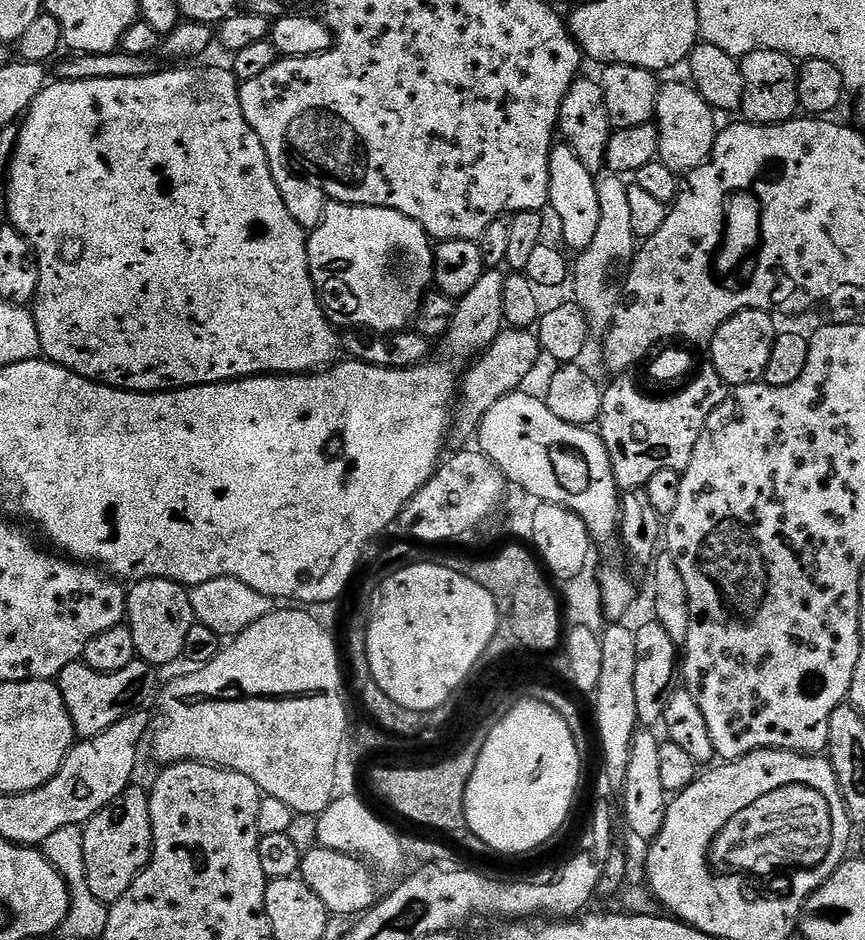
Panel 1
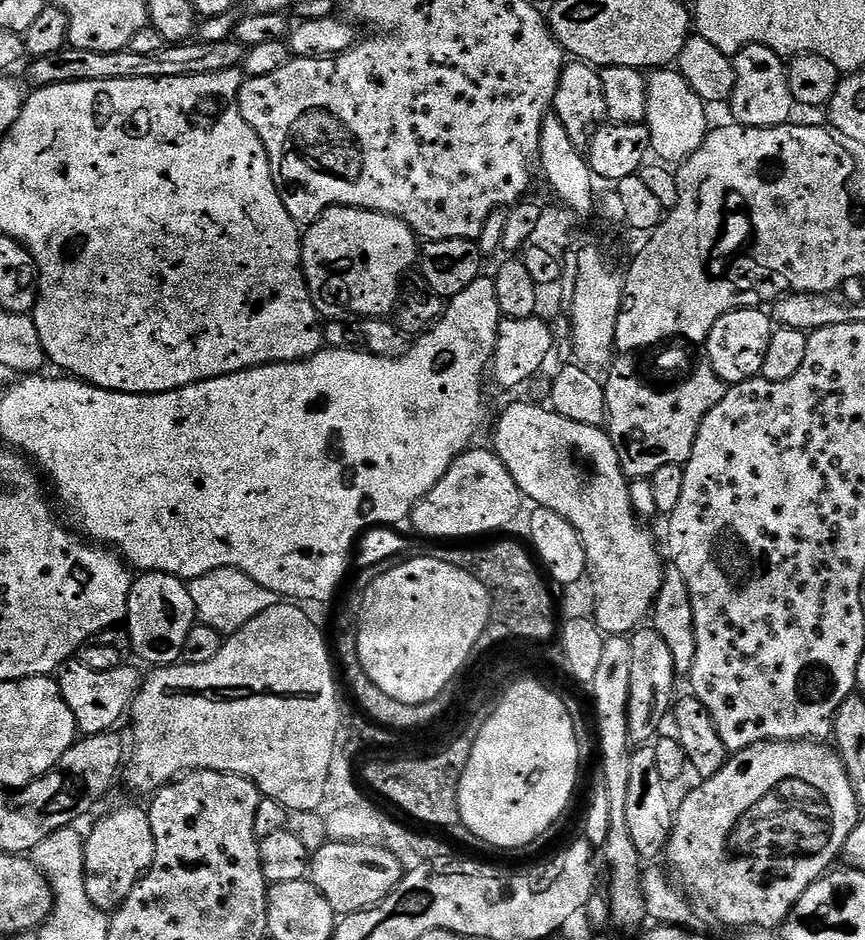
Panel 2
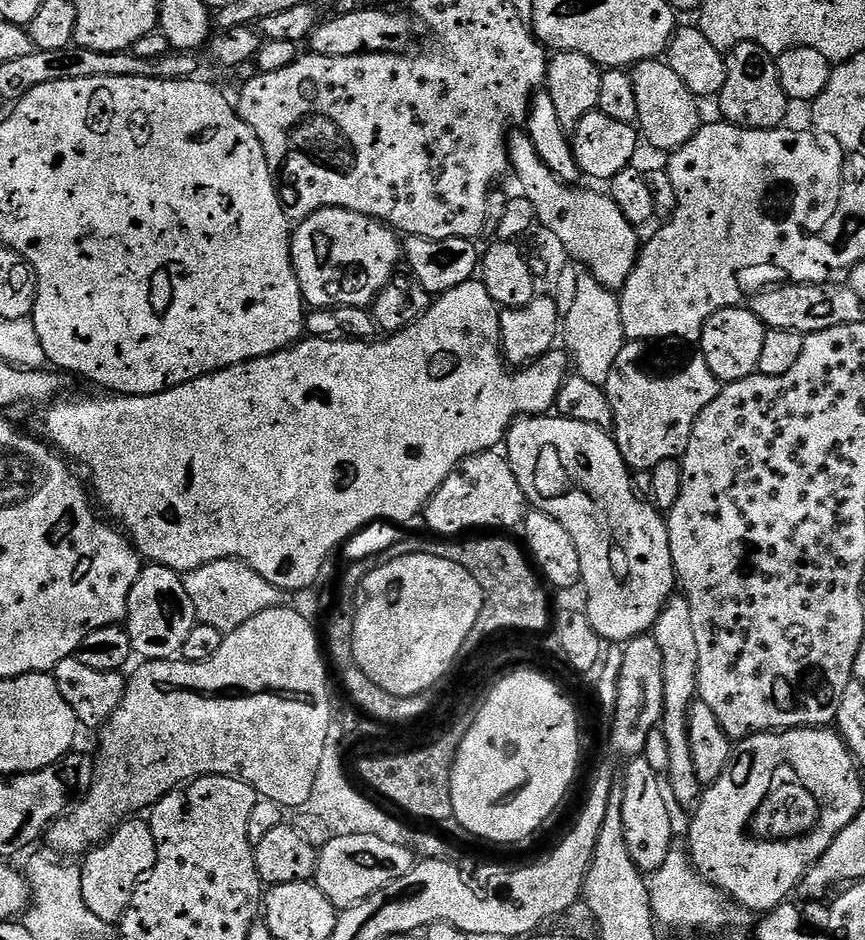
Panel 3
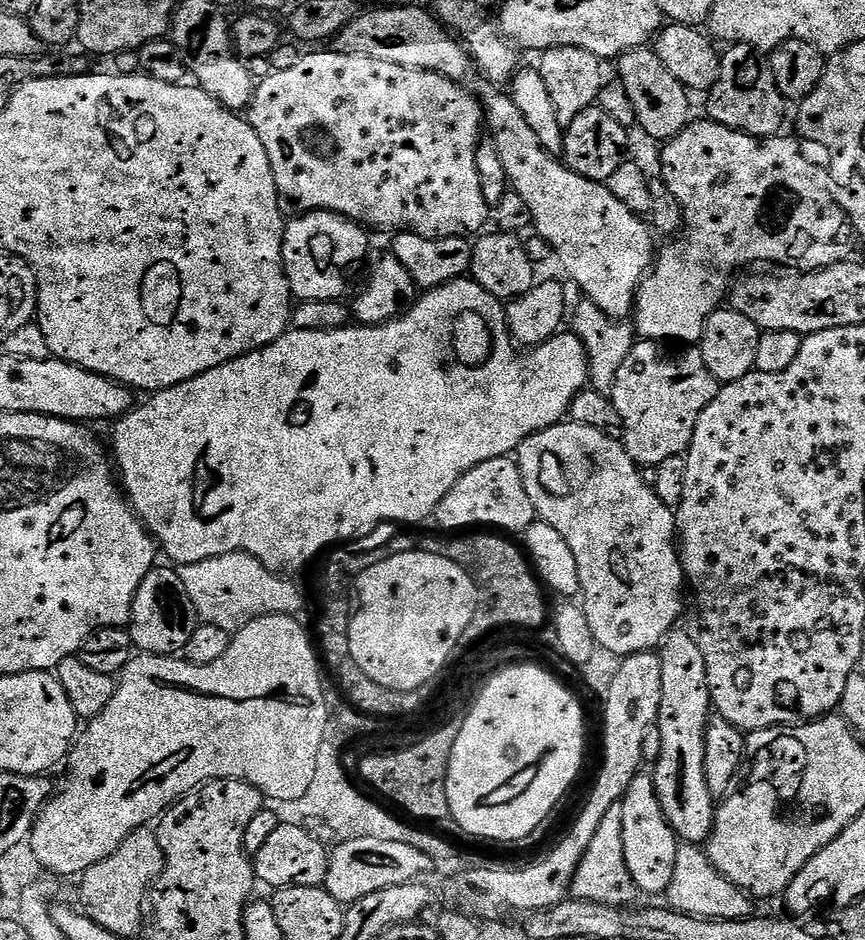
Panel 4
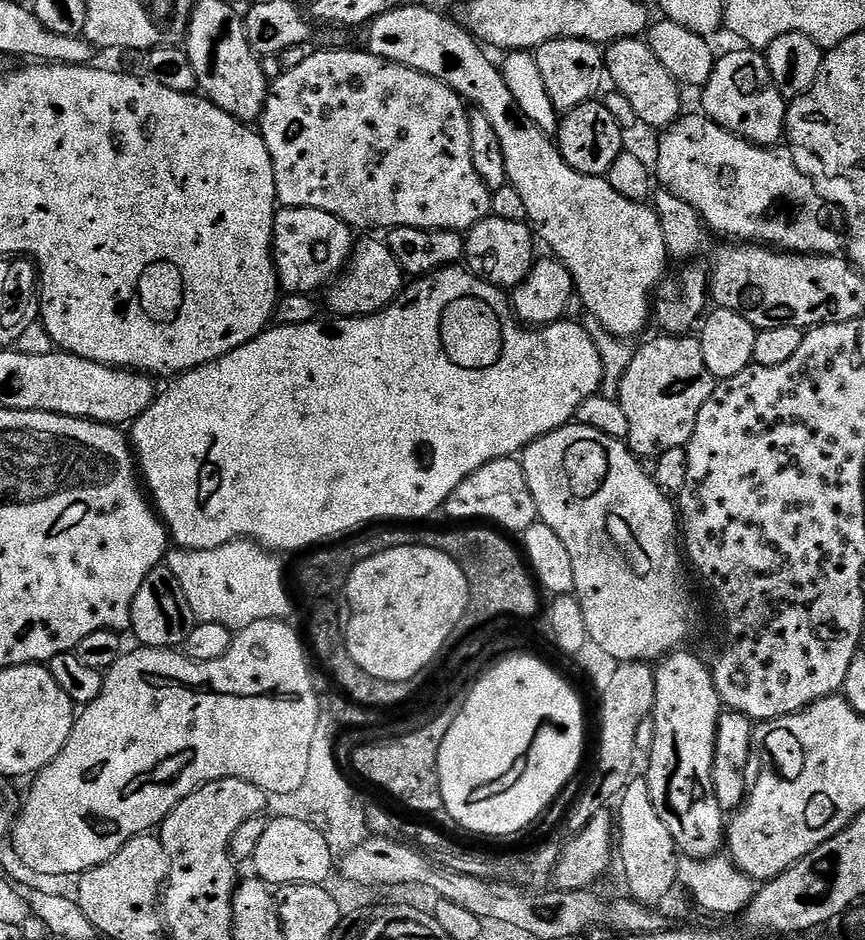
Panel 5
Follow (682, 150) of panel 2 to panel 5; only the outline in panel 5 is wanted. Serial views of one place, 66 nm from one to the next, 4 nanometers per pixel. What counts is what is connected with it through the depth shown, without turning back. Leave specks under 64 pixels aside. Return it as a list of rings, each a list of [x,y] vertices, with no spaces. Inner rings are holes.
[[[643,39],[616,40],[613,44],[607,45],[603,57],[607,79],[612,79],[616,83],[613,84],[615,91],[622,93],[626,102],[634,106],[634,114],[641,125],[649,124],[652,128],[664,130],[680,119],[681,85],[668,73],[666,66],[662,66],[658,58],[654,58]]]

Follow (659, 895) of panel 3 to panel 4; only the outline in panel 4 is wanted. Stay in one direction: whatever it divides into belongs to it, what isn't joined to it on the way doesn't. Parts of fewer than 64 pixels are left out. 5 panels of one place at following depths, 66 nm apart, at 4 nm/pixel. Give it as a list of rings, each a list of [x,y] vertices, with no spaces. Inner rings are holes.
[[[687,842],[677,845],[674,873],[666,899],[669,907],[677,912],[690,913],[691,916],[742,920],[754,912],[753,899],[718,871],[699,845]]]

